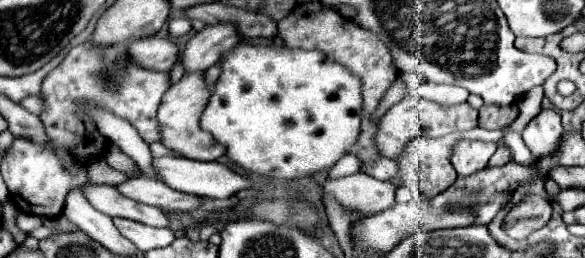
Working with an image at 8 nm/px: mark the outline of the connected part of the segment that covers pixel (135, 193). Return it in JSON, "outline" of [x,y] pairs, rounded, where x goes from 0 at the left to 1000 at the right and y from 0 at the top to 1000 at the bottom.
{"outline":[[[246,682],[222,690],[198,729],[219,767],[267,798],[274,814],[325,822],[325,814],[332,814],[345,791],[345,767],[338,767],[338,760],[304,744],[297,729],[287,729],[277,705],[267,705],[267,698],[256,698],[256,690],[246,690]]]}

